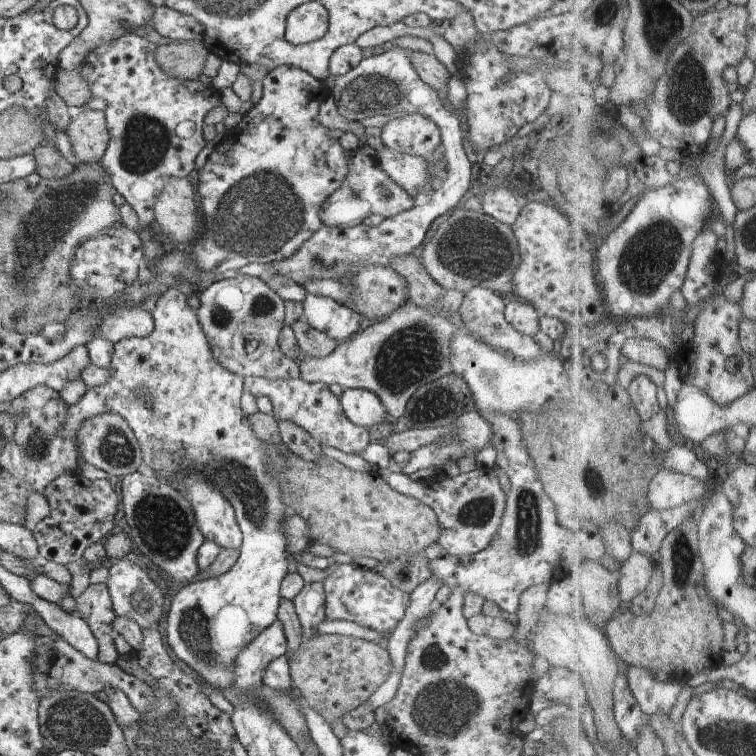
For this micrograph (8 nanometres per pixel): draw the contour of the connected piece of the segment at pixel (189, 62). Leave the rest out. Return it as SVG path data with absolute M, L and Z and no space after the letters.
M200 40L193 42L189 41L188 44L180 42L178 45L174 43L158 45L154 51L154 58L158 66L170 77L176 77L180 80L196 80L202 73L202 68L206 60L208 49L205 44Z

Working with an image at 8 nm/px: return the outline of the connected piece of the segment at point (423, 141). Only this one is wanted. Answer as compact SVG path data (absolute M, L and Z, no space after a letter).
M406 113L381 128L386 149L400 154L424 157L441 144L441 130L430 117L420 113Z

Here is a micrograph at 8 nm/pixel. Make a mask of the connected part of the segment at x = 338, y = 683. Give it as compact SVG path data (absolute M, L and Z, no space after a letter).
M324 631L304 640L295 653L288 654L288 658L292 686L300 693L304 704L324 717L339 739L349 731L342 717L365 704L392 670L388 651L380 644L346 635L331 635Z

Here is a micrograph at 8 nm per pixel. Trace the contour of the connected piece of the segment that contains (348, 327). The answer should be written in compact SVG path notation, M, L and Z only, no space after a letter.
M307 292L303 302L304 320L316 330L325 332L338 343L351 337L366 324L352 309L333 298Z

